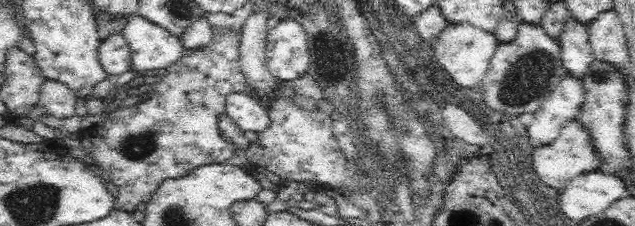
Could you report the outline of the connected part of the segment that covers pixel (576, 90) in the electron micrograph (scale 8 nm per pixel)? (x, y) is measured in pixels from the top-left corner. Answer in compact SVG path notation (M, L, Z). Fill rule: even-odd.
M571 74L563 78L533 113L533 121L527 126L531 146L537 148L556 140L563 126L578 117L584 101L583 80Z

